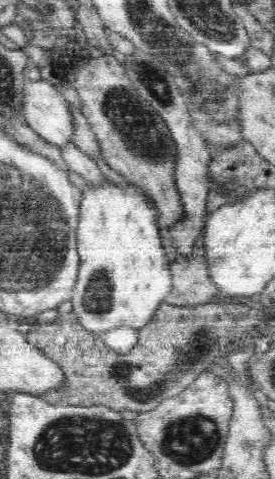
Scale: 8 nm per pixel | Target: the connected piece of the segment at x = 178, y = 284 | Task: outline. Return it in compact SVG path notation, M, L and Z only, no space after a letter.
M198 242L198 255L189 258L173 255L170 263L172 275L172 288L164 299L172 306L196 306L207 303L211 298L217 297L219 288L213 285L209 277L207 257L202 255L202 244Z

